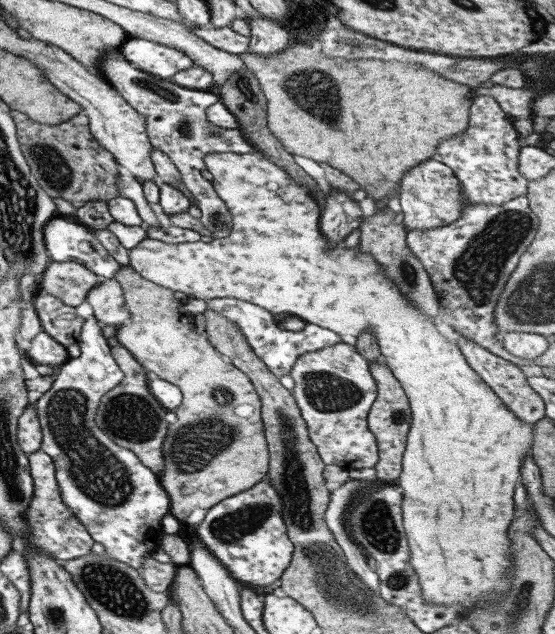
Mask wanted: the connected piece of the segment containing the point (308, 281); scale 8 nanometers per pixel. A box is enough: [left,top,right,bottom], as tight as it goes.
[128,153,534,617]

